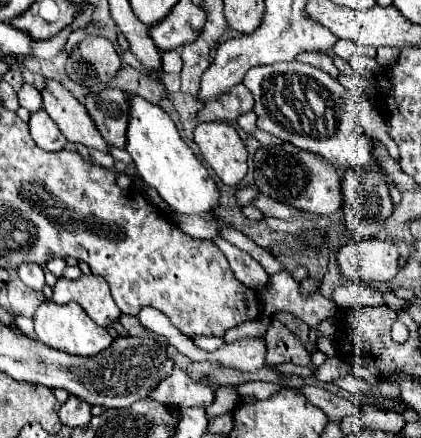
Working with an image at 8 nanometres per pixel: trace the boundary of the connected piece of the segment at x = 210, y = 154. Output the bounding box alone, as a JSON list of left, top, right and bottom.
[194,122,248,186]

